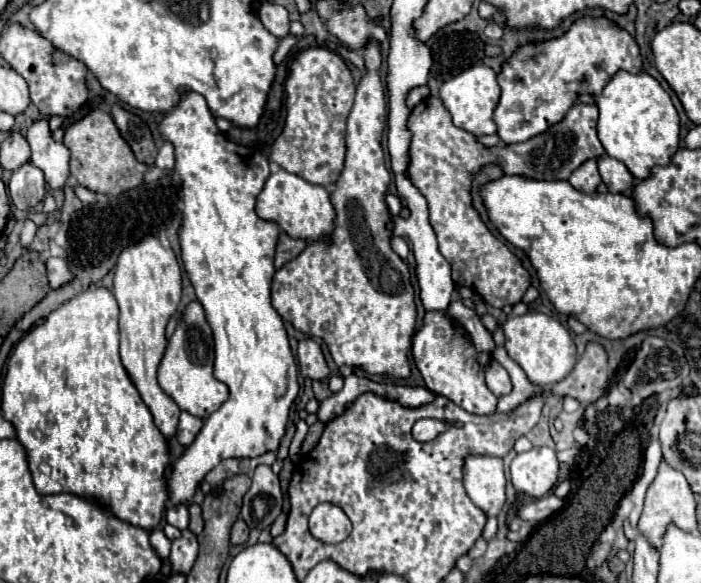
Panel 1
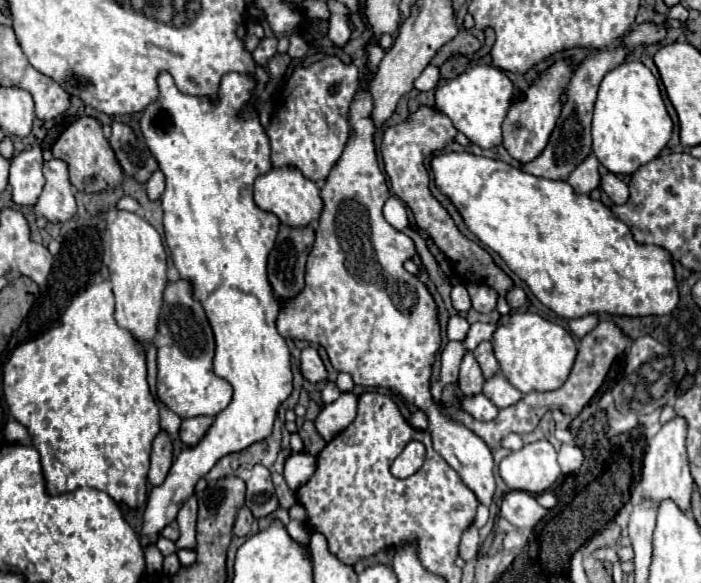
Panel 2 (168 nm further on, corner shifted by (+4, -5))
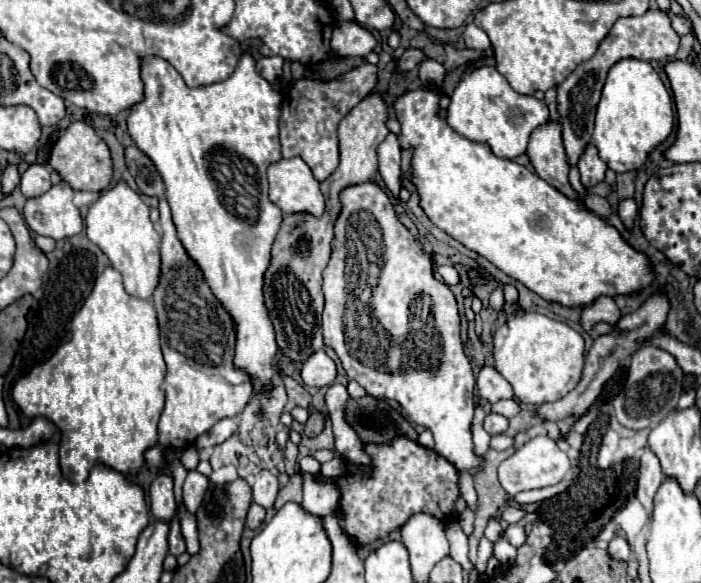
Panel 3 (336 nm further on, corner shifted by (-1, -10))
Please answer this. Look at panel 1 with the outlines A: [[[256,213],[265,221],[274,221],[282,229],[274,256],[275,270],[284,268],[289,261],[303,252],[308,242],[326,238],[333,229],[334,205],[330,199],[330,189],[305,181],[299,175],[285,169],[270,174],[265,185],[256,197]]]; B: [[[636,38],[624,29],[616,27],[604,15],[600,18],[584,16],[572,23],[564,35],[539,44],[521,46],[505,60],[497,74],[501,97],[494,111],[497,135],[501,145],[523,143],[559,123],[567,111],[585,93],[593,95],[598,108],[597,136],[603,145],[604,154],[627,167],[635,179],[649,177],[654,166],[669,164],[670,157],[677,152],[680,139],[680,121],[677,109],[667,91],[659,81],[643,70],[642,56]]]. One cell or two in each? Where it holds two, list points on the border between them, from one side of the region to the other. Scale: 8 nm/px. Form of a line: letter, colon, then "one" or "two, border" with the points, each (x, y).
A: two, border (282, 232), (286, 232), (291, 237), (301, 237), (308, 241)
B: two, border (642, 70), (637, 72), (629, 72), (624, 69), (618, 70), (605, 83), (595, 98)

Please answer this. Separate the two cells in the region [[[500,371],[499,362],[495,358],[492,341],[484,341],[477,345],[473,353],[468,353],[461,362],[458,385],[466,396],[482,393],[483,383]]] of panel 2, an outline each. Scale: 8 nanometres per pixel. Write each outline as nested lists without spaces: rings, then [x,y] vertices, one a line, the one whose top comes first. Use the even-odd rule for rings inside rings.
[[[484,341],[477,345],[473,351],[478,366],[481,367],[485,379],[492,378],[497,371],[500,371],[499,362],[495,358],[492,341]]]
[[[468,353],[463,357],[459,371],[458,385],[461,392],[466,396],[482,393],[485,380],[481,367],[478,366],[473,353]]]

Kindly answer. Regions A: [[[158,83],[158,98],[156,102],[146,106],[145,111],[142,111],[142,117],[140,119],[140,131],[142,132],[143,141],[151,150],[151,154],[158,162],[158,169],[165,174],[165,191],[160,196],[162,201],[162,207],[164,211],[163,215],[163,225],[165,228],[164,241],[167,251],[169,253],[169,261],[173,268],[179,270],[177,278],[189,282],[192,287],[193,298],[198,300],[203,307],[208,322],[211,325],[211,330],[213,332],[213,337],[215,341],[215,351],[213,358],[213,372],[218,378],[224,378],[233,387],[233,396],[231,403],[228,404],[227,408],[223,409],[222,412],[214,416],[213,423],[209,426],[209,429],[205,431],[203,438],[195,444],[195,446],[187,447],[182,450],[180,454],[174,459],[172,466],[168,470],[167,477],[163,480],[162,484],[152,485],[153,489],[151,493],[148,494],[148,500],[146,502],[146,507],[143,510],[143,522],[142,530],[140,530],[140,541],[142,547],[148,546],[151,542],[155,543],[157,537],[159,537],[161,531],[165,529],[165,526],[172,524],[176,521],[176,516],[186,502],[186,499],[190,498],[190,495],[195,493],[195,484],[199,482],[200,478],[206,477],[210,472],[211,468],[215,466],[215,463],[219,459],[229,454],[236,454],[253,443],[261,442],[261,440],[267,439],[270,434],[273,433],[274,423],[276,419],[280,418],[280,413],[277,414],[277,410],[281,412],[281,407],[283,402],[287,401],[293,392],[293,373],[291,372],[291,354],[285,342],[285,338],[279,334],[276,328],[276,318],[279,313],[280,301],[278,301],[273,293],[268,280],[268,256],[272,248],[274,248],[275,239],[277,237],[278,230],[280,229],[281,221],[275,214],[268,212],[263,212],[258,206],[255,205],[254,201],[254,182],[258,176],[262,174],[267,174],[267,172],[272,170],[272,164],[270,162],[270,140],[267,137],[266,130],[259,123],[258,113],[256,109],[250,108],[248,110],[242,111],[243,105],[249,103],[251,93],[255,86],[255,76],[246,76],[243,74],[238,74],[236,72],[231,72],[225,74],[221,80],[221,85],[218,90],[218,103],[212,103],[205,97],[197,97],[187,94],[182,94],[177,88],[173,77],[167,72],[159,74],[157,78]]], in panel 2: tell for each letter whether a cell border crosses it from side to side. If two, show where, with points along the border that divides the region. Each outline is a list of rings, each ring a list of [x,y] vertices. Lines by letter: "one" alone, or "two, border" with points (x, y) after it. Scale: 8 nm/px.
A: one

